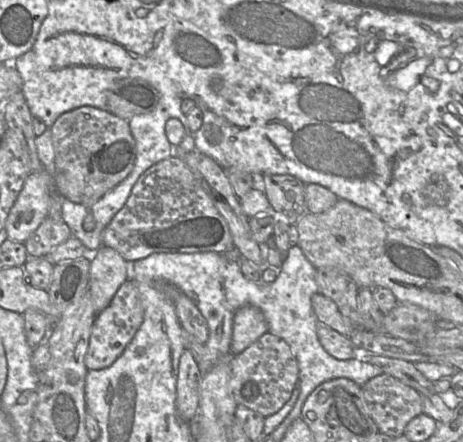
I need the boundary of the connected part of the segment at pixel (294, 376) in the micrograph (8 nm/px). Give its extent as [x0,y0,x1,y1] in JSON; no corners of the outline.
[230,332,299,417]

